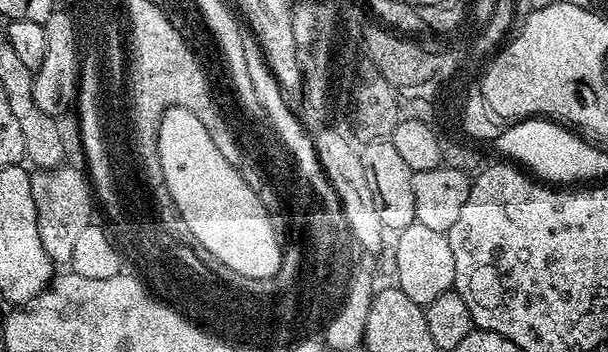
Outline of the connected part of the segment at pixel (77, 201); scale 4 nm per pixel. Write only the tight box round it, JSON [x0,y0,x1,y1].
[30,163,96,266]

